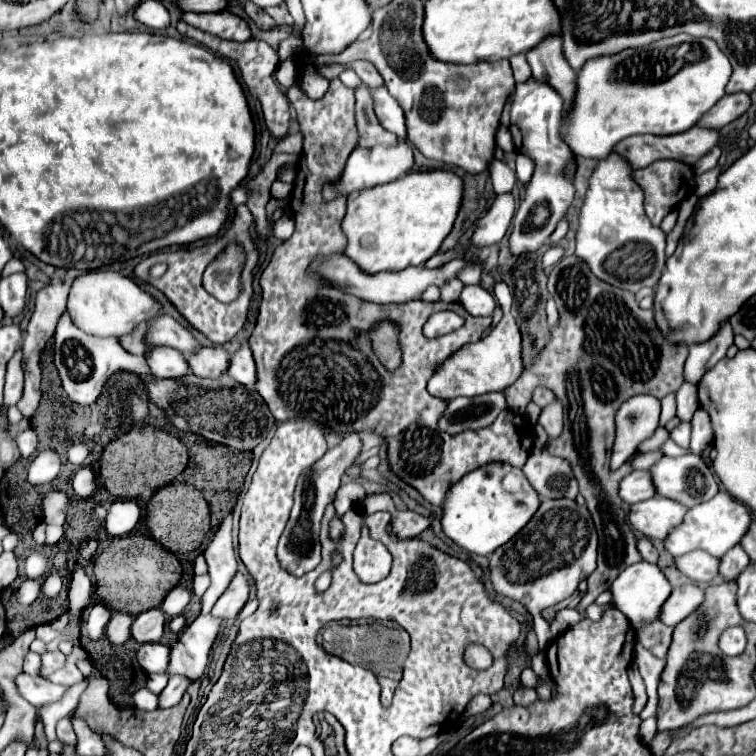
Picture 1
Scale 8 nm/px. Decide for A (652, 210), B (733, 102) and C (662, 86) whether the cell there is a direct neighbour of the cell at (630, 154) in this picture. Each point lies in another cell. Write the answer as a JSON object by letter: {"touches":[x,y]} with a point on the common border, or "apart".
{"A":{"touches":[663,159]},"B":{"touches":[707,128]},"C":{"touches":[653,134]}}

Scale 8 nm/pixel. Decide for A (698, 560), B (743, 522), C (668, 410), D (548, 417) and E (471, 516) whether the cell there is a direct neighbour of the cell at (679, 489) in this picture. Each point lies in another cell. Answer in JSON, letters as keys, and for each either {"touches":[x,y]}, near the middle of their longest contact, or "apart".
{"A":"apart","B":{"touches":[705,501]},"C":"apart","D":"apart","E":"apart"}

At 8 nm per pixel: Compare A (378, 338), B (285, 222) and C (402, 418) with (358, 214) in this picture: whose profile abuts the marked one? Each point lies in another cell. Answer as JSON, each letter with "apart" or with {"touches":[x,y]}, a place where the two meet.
{"A":"apart","B":"apart","C":{"touches":[340,226]}}

